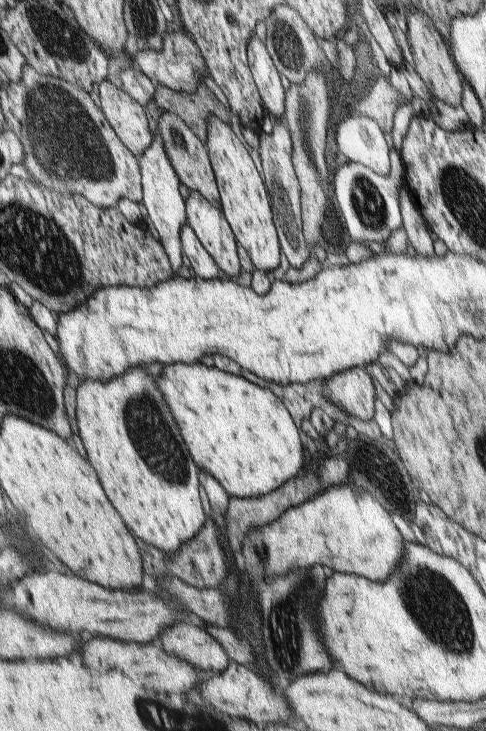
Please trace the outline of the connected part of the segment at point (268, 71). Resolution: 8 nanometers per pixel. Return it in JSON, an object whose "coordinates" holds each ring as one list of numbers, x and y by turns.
{"coordinates":[[252,33,247,43,247,62,260,94,263,106,270,116,284,120,285,91,281,84,280,74,260,38]]}

